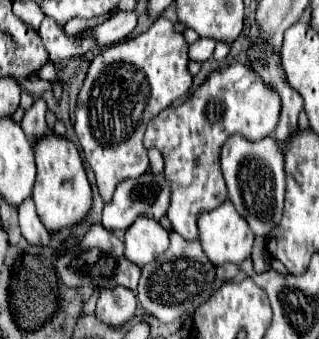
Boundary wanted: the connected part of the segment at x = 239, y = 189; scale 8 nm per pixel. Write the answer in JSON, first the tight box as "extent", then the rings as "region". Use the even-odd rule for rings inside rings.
{"extent":[220,134,286,238],"region":[[[234,134],[222,146],[220,164],[230,202],[240,212],[240,216],[244,216],[244,220],[250,224],[252,232],[260,238],[266,238],[268,230],[280,220],[286,188],[284,158],[276,140],[272,136],[266,136],[262,140],[252,142],[246,136]]]}

